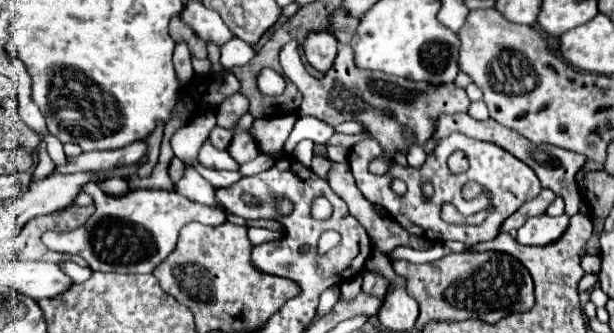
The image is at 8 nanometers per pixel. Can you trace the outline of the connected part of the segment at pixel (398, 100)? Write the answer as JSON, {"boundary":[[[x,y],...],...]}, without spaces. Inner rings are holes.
{"boundary":[[[289,42],[281,50],[283,58],[283,74],[299,88],[303,94],[303,102],[299,108],[299,116],[315,116],[319,120],[325,120],[331,126],[337,126],[345,120],[359,120],[367,126],[367,132],[371,138],[379,140],[385,158],[373,160],[369,170],[373,174],[385,174],[389,160],[395,156],[395,150],[405,152],[405,140],[399,136],[403,126],[409,126],[415,130],[419,142],[427,142],[433,132],[433,120],[439,118],[439,114],[455,114],[455,112],[467,112],[469,98],[463,88],[457,88],[455,84],[447,86],[431,86],[425,82],[413,82],[407,78],[397,78],[383,72],[371,72],[371,70],[359,70],[353,64],[353,50],[349,46],[341,46],[339,54],[331,66],[331,70],[321,78],[313,80],[299,56],[299,44]]]}

